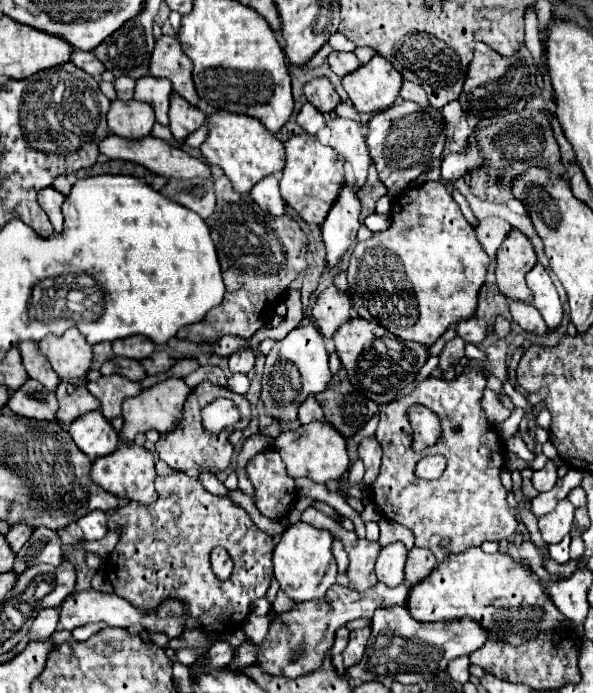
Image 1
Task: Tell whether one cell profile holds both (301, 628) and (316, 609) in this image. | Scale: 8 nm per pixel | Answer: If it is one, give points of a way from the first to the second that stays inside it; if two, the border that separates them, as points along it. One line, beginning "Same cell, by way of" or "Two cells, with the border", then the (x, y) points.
Same cell, by way of (306, 618)

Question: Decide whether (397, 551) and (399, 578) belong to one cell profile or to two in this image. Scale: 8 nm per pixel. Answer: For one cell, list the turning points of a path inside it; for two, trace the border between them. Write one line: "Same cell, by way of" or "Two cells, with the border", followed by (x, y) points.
Same cell, by way of (396, 565)

